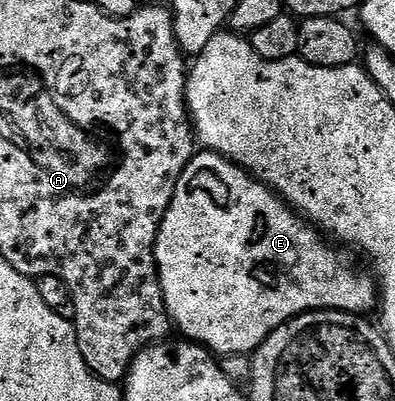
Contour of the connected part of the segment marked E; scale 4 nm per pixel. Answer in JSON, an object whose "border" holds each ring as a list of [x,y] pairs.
{"border":[[[212,152],[194,153],[192,160],[187,164],[183,176],[179,176],[179,184],[175,188],[175,196],[165,213],[165,219],[157,233],[157,246],[153,249],[157,257],[157,275],[163,288],[163,296],[167,304],[172,325],[182,330],[184,337],[190,342],[198,343],[214,355],[247,354],[252,355],[258,346],[264,344],[267,336],[275,332],[284,322],[290,322],[300,314],[308,314],[310,310],[342,310],[345,314],[358,316],[368,315],[368,310],[378,305],[379,288],[374,277],[370,274],[360,274],[353,267],[353,262],[344,254],[344,249],[336,245],[328,246],[324,242],[322,231],[310,224],[302,215],[298,214],[277,191],[265,185],[260,178],[254,178],[249,171],[234,164],[229,158]]]}

